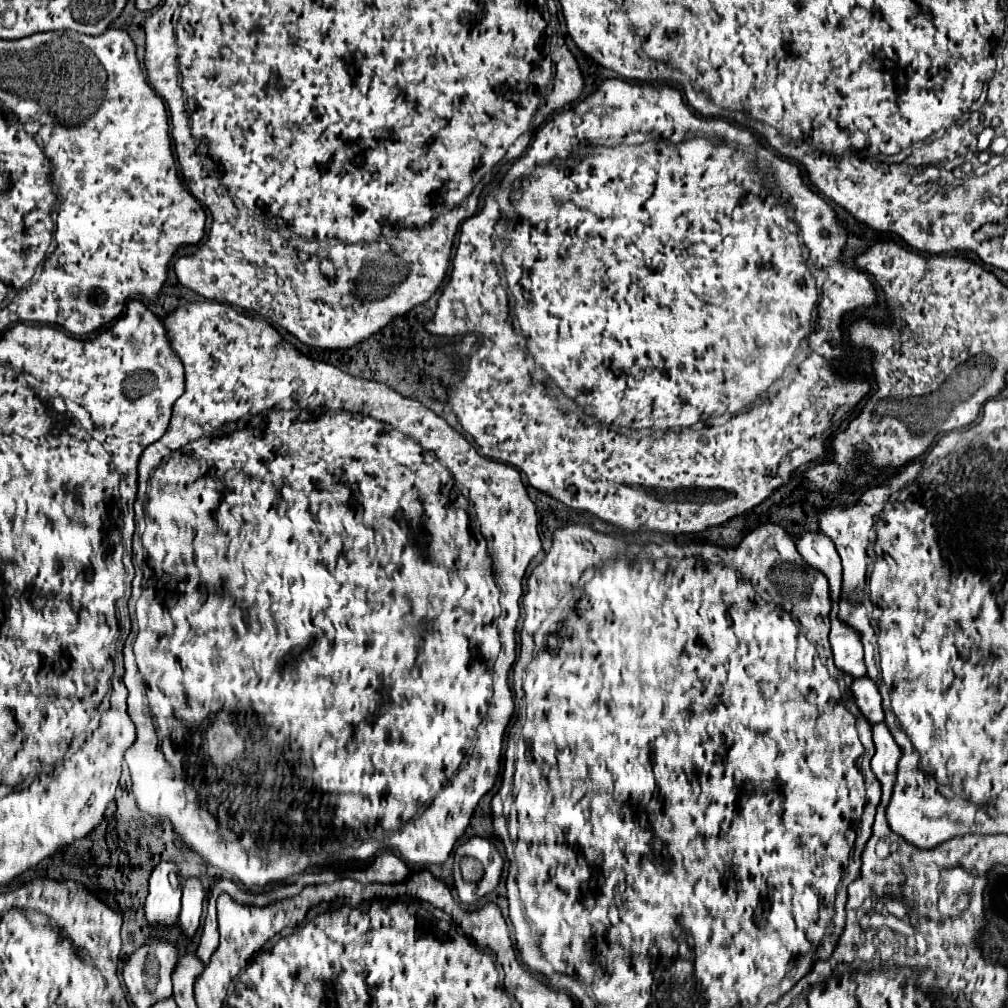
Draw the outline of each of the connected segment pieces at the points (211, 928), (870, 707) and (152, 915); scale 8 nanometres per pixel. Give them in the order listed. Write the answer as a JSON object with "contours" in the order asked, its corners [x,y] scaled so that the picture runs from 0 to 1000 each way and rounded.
{"contours":[[[[213,887],[209,889],[207,893],[207,907],[203,911],[203,917],[201,917],[201,927],[199,927],[199,933],[197,933],[197,938],[195,938],[195,948],[205,956],[205,952],[209,950],[209,946],[213,944],[215,940],[215,935],[217,931],[213,931],[213,905],[211,905],[211,899],[213,897]]],[[[862,671],[848,673],[846,679],[844,679],[844,687],[848,688],[852,704],[858,708],[858,712],[864,718],[876,716],[878,708],[876,708],[876,702],[874,702],[874,688],[872,688],[872,683],[868,681],[868,677]]],[[[158,855],[148,871],[148,889],[144,893],[144,909],[150,917],[170,919],[180,903],[180,873],[176,857]]]]}

